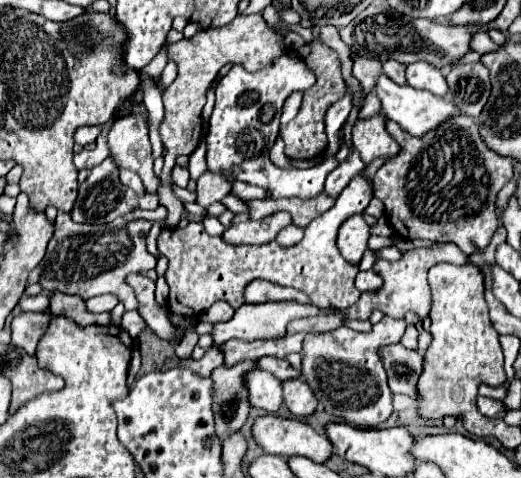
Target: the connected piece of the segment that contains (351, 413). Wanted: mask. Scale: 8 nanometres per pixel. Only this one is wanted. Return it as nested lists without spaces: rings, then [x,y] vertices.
[[[384,317],[370,333],[358,333],[338,327],[328,333],[310,333],[302,347],[302,379],[308,383],[326,413],[342,417],[354,427],[374,429],[392,415],[392,393],[388,389],[386,371],[378,357],[382,345],[400,343],[406,331],[404,319]]]

